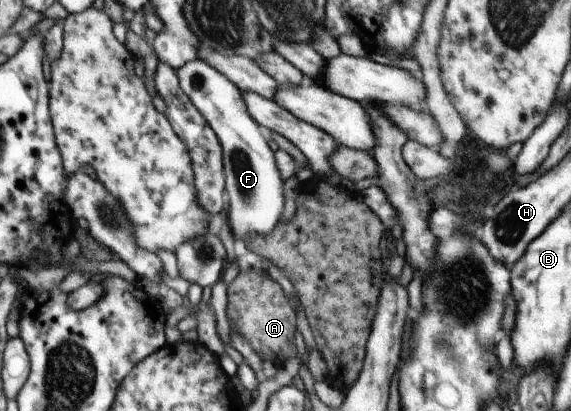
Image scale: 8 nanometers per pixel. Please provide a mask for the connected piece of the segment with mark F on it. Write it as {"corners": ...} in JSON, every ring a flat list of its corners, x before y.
{"corners":[[196,59,176,69,181,89,191,99,199,113,207,120,222,147,227,193,227,221,233,237,244,241,251,235,265,237,273,231,284,211,283,184,274,152,259,131,259,124,247,113,240,89,219,70]]}

